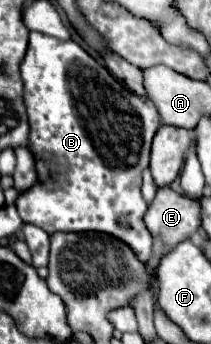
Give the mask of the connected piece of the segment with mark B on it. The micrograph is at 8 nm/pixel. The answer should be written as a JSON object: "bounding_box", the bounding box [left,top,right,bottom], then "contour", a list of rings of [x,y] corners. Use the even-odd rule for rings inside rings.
{"bounding_box":[16,31,162,261],"contour":[[[32,31],[30,33],[30,45],[28,45],[26,57],[20,65],[20,71],[22,71],[22,79],[24,79],[24,103],[26,103],[28,121],[30,121],[30,151],[32,151],[36,161],[54,161],[52,167],[48,167],[48,169],[38,165],[38,181],[24,195],[20,195],[16,199],[16,209],[22,217],[22,221],[36,225],[50,235],[58,233],[58,231],[102,231],[102,233],[110,233],[116,239],[122,239],[124,243],[128,243],[134,249],[134,253],[138,255],[138,259],[150,261],[154,255],[154,251],[152,251],[154,237],[148,231],[148,227],[144,225],[144,213],[148,209],[148,203],[144,201],[140,187],[142,187],[142,171],[148,167],[148,161],[150,161],[152,137],[162,123],[162,119],[158,119],[158,111],[154,111],[150,101],[146,101],[146,99],[138,97],[136,93],[132,93],[130,89],[126,89],[118,79],[114,79],[114,75],[104,65],[100,65],[84,47],[80,47],[74,41],[60,41],[60,39],[42,35],[38,31]],[[118,219],[126,219],[126,225],[120,225]]]}

